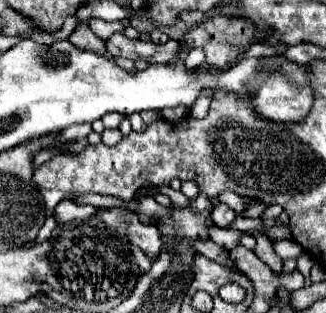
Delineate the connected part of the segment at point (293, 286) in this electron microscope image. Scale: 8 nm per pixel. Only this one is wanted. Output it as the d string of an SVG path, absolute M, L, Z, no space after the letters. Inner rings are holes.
M295 270L291 274L283 274L283 278L279 280L279 286L285 286L289 292L303 288L303 284L305 284L305 278L303 278L303 274L299 270Z

